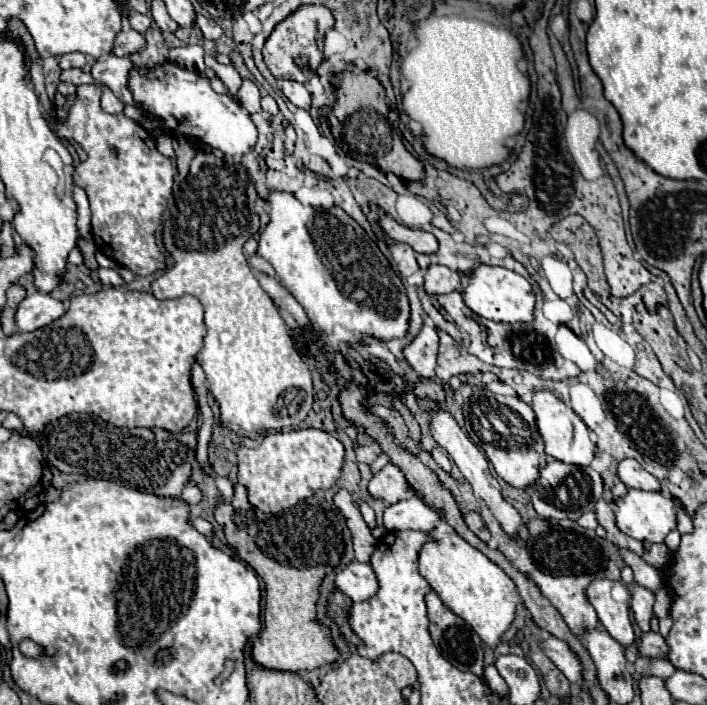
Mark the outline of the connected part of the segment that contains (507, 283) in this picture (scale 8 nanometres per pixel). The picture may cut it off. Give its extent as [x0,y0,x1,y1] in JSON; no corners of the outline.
[463,264,535,322]

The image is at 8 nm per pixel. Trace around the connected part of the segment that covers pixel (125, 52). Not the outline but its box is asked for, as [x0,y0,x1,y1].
[113,28,145,56]

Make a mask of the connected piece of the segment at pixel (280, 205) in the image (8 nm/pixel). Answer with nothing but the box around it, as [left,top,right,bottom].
[257,190,409,338]

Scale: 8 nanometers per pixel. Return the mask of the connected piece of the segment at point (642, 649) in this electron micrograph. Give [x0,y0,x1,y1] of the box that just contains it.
[639,632,667,658]

